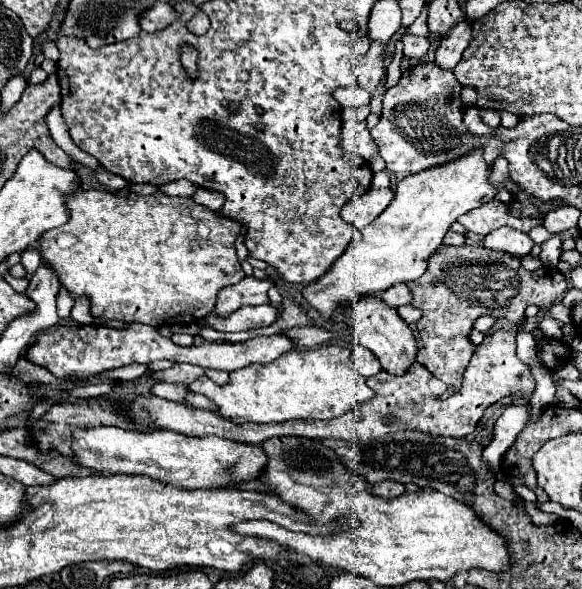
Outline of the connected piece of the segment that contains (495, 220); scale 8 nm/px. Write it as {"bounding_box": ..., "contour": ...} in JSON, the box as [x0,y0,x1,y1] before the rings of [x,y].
{"bounding_box":[458,192,540,236],"contour":[[[500,192],[492,202],[482,204],[480,208],[474,208],[458,218],[458,222],[480,236],[486,236],[488,232],[500,228],[500,226],[512,226],[524,234],[528,234],[534,226],[540,224],[538,218],[526,218],[522,216],[522,208],[518,202],[512,200],[506,192]]]}

